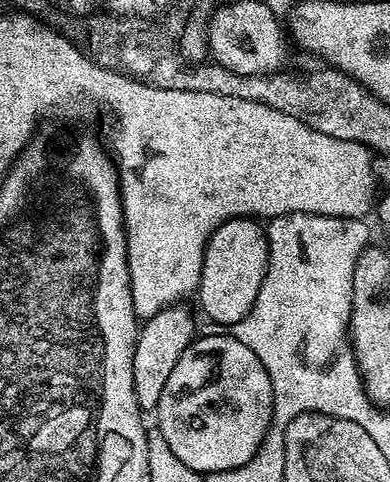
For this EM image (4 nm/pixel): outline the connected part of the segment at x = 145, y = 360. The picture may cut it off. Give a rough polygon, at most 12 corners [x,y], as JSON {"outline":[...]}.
{"outline":[[182,306],[145,320],[132,357],[132,385],[143,412],[196,338]]}

